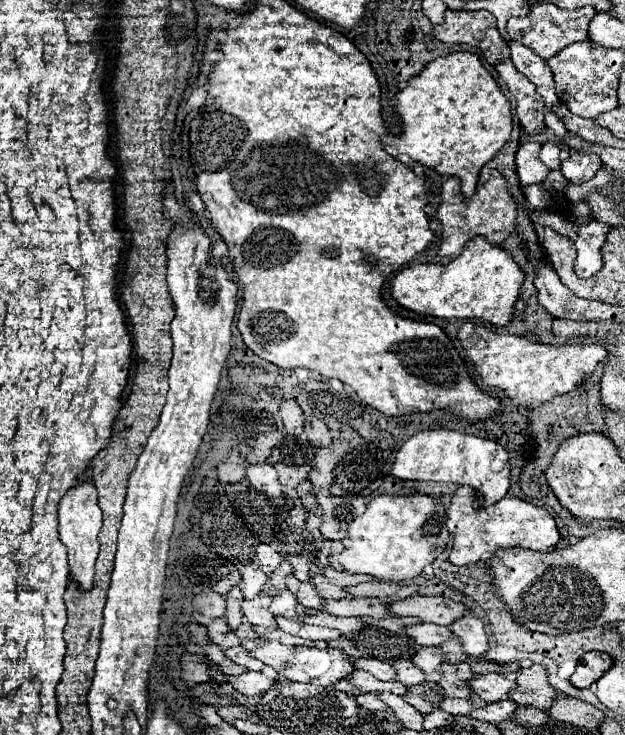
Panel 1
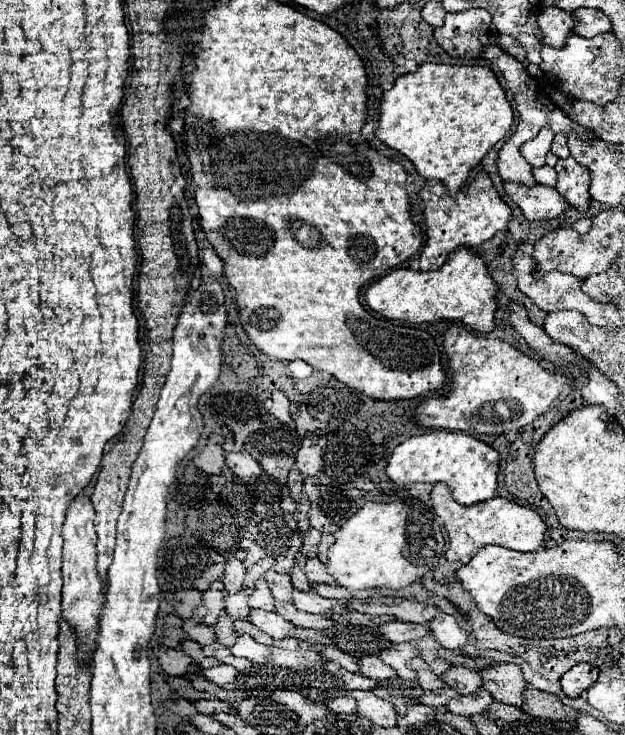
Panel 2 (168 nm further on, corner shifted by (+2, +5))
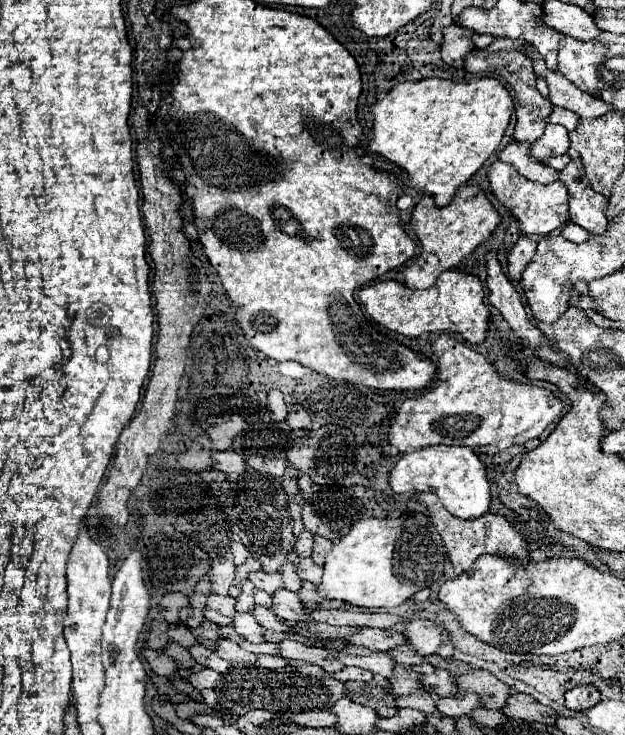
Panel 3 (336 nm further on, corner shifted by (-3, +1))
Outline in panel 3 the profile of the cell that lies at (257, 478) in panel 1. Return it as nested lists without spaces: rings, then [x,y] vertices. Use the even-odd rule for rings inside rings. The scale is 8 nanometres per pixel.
[[[212,451],[210,459],[212,459],[212,467],[224,473],[242,473],[246,467],[246,463],[234,451]]]

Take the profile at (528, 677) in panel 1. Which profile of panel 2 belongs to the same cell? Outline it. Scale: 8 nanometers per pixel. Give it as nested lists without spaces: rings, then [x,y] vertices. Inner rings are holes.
[[[515,663],[495,665],[481,671],[483,677],[483,689],[493,695],[493,699],[521,707],[523,703],[523,691],[527,689],[527,681],[523,677],[523,671]]]

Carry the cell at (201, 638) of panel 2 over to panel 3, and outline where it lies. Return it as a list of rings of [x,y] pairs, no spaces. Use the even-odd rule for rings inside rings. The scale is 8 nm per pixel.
[[[176,623],[176,625],[170,625],[168,627],[168,637],[170,641],[182,645],[182,647],[192,647],[196,643],[196,639],[192,637],[190,629],[184,625],[184,623]]]

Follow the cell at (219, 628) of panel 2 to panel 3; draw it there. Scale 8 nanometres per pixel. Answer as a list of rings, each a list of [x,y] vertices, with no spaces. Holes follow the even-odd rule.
[[[204,619],[196,629],[192,629],[192,635],[194,635],[194,639],[200,643],[200,645],[204,645],[204,647],[214,647],[216,645],[216,633],[218,633],[218,625],[216,623],[210,623],[208,619]]]

